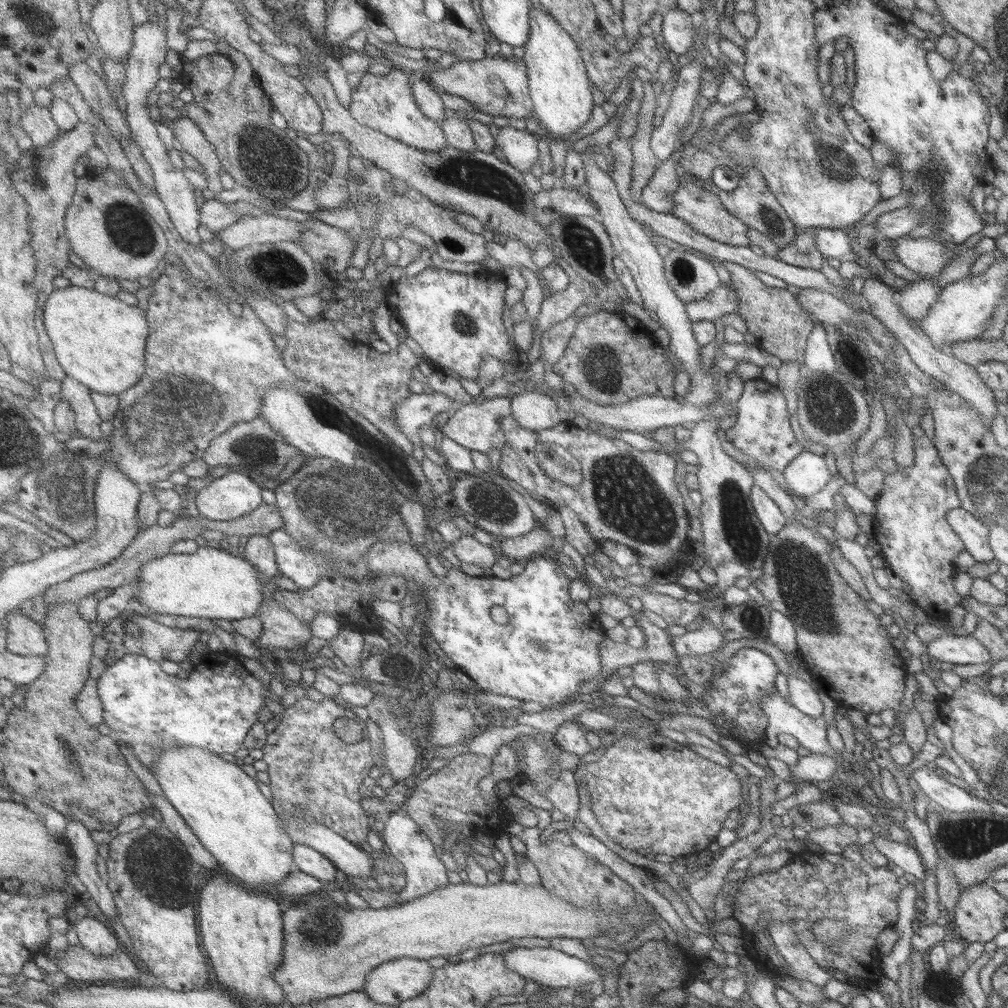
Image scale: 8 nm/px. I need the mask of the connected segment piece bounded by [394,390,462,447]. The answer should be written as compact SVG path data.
M425 390L423 393L411 393L394 410L394 419L399 428L409 437L415 446L421 444L419 430L423 426L434 426L437 416L442 412L453 413L462 404L446 394Z

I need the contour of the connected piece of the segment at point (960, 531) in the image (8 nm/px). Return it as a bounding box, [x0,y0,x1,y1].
[945,507,992,563]

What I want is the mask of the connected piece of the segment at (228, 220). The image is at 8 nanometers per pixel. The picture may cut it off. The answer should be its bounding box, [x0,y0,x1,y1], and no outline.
[200,199,247,235]

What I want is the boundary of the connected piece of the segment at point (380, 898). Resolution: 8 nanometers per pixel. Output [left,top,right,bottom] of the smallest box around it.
[350,809,449,909]

